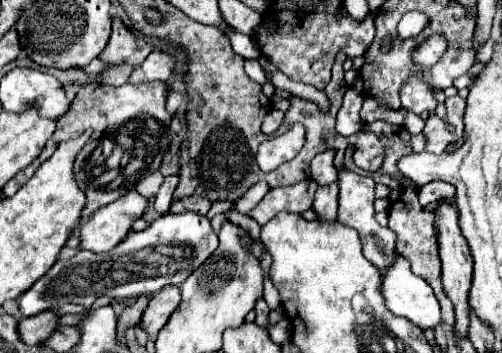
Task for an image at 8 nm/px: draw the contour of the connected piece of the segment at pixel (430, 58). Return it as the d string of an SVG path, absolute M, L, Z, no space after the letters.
M434 33L422 45L418 45L414 49L412 61L416 65L420 65L422 69L432 69L442 59L446 49L448 49L448 39L444 35L440 35L440 33Z

